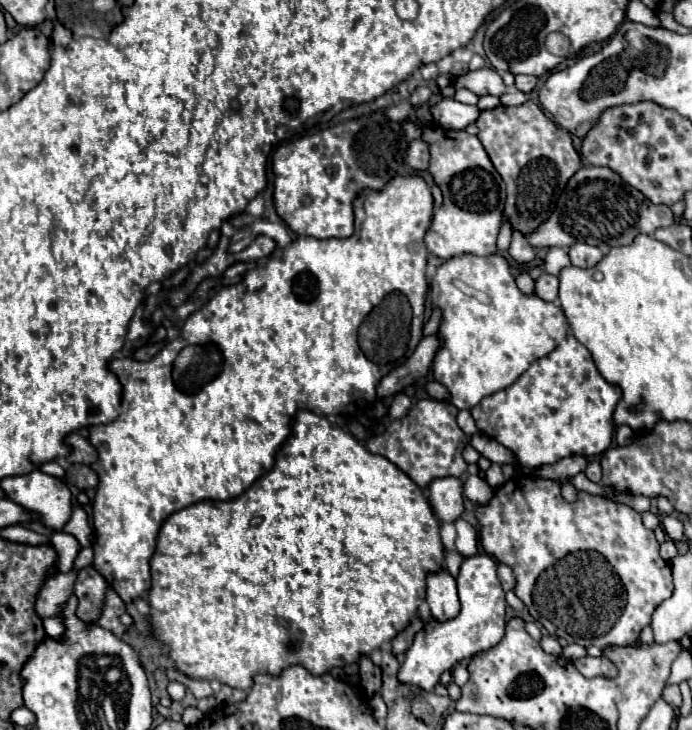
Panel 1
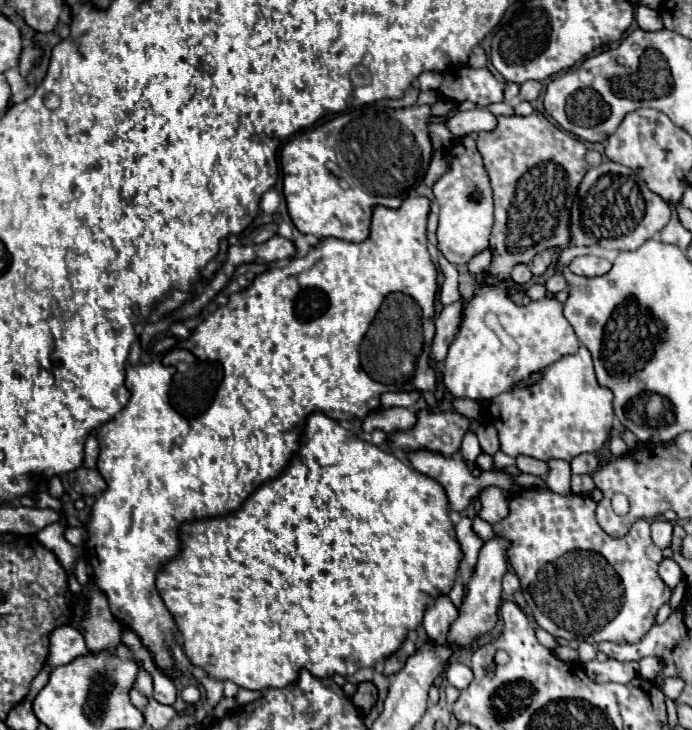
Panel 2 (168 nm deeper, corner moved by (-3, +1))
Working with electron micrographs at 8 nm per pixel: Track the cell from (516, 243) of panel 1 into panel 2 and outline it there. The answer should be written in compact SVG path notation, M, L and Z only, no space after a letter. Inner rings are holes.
M518 264L514 270L512 270L512 280L520 286L528 284L532 280L532 274L530 274L530 268L526 264Z

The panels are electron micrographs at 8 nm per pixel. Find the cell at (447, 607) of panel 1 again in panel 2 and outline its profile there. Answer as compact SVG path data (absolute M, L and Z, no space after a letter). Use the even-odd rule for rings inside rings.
M440 596L432 608L426 610L424 614L424 630L430 642L438 644L438 646L448 646L448 630L452 626L452 622L458 618L458 610L456 606L450 602L448 596Z

